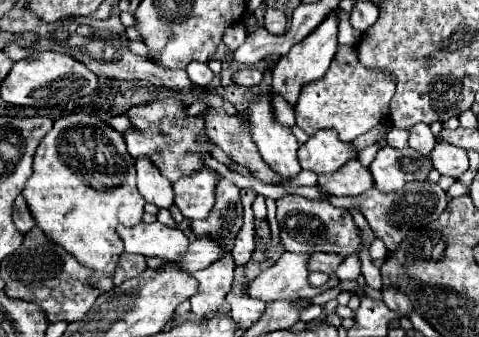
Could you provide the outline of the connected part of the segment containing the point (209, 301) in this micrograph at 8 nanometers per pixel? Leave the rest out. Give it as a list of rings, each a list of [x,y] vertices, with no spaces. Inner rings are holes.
[[[221,258],[219,262],[215,262],[215,266],[209,266],[193,274],[199,280],[199,290],[189,298],[193,316],[205,318],[219,310],[227,296],[227,290],[231,288],[233,270],[233,258]]]

